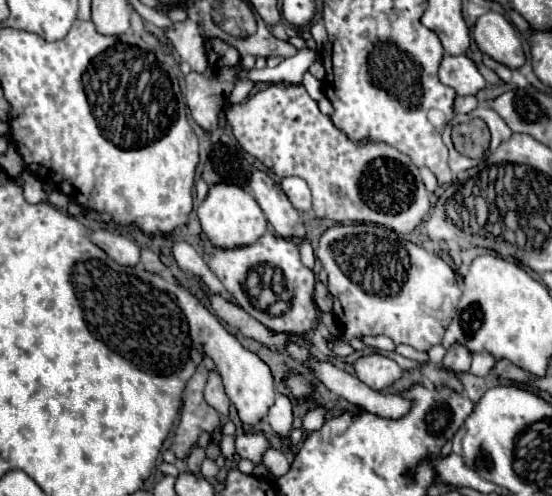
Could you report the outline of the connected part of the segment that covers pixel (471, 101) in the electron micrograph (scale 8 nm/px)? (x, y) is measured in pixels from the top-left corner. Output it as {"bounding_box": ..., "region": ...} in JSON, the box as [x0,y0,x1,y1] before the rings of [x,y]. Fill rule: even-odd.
{"bounding_box":[455,96,477,112],"region":[[[457,96],[457,100],[455,100],[455,110],[457,112],[469,112],[469,110],[473,110],[477,106],[477,98],[473,98],[473,96],[465,96],[465,98],[461,98],[461,96]]]}

